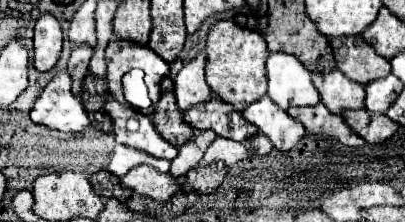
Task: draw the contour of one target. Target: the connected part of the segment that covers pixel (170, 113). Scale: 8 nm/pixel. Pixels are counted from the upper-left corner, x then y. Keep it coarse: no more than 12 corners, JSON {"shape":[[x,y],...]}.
{"shape":[[171,78],[161,82],[153,124],[173,146],[193,136],[177,110]]}

